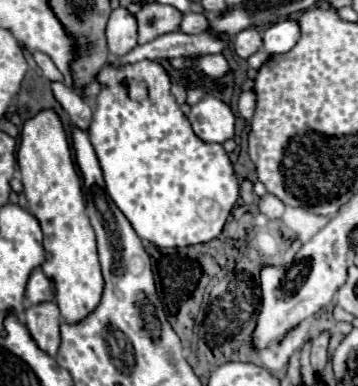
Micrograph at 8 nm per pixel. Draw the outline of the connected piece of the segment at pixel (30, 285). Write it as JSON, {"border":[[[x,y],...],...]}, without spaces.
{"border":[[[37,267],[29,281],[27,281],[27,287],[25,287],[25,297],[29,303],[43,303],[43,301],[53,301],[55,297],[55,287],[53,283],[45,277],[45,273]]]}

